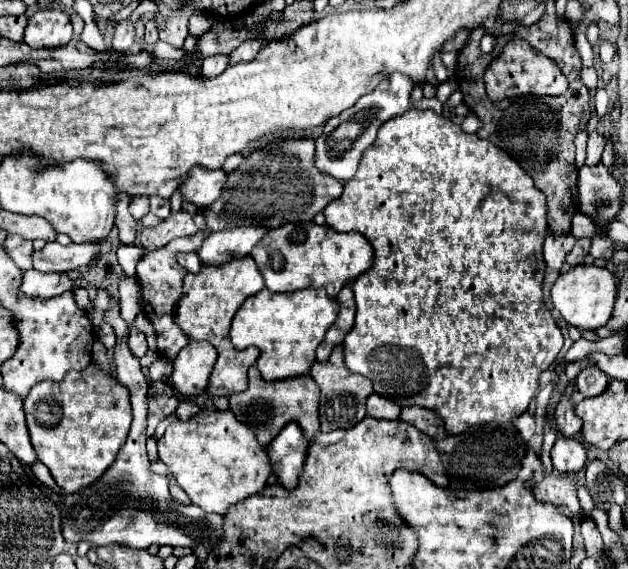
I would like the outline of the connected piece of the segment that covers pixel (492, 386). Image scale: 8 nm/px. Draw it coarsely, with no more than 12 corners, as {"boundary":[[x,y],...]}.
{"boundary":[[432,109],[324,209],[376,263],[348,371],[450,435],[564,345],[546,197]]}

